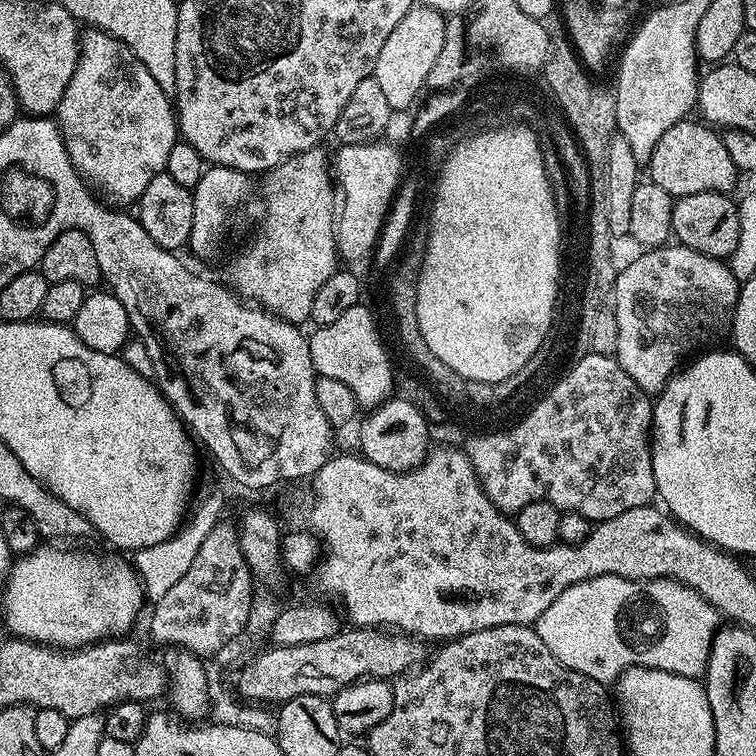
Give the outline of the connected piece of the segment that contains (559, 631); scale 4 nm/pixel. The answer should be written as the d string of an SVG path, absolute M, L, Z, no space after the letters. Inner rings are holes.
M599 576L593 580L583 580L577 584L572 584L566 590L562 590L562 594L558 594L558 598L554 598L554 602L550 602L550 606L546 606L546 610L536 621L534 627L537 634L542 638L542 642L546 642L550 654L554 654L554 658L563 668L569 668L586 678L597 680L598 683L608 686L619 681L620 675L627 668L653 668L654 670L666 670L670 674L678 674L679 676L703 677L708 665L709 646L712 637L718 630L716 620L718 621L716 608L710 606L710 602L703 600L694 589L679 584L677 580L627 580L617 576Z

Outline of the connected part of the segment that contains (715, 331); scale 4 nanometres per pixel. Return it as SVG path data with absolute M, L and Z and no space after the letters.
M661 246L641 251L625 268L616 273L617 344L614 359L649 394L658 394L681 367L684 355L691 348L703 349L712 335L725 335L732 327L732 313L736 311L736 299L740 297L740 284L723 259L707 256L683 246Z

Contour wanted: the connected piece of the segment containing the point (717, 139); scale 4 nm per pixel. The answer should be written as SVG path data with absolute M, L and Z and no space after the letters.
M685 118L666 130L666 133L662 134L662 138L658 140L654 154L651 155L648 163L651 183L662 187L662 190L666 190L673 198L702 192L723 192L726 194L733 191L732 188L738 179L736 167L726 151L721 135L713 127L701 121L698 122L692 121L692 118Z

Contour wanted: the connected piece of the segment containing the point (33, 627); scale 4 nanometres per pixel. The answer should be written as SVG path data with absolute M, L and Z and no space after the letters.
M40 546L17 559L10 569L10 579L5 589L6 620L13 637L31 640L60 648L80 648L95 644L105 638L120 638L132 628L140 607L146 604L144 588L135 567L124 560L112 560L105 566L102 561L84 554L64 554L54 546Z

